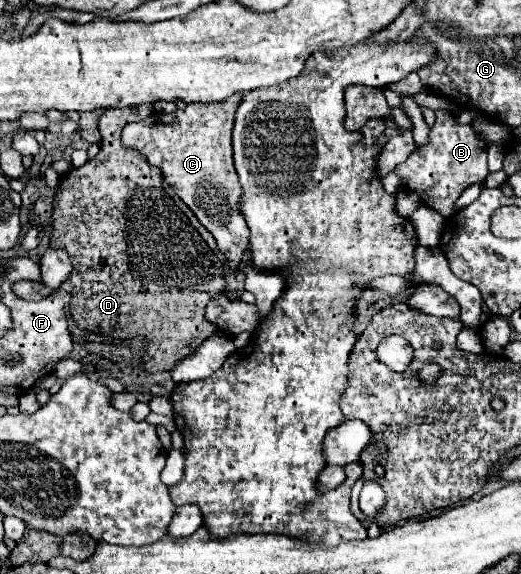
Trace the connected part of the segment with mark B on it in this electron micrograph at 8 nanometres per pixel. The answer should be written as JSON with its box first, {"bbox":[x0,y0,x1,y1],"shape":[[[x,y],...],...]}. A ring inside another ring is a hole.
{"bbox":[394,110,488,218],"shape":[[[436,110],[436,122],[430,128],[428,142],[424,146],[416,146],[408,160],[394,168],[394,174],[402,178],[410,192],[414,190],[420,196],[424,206],[430,206],[448,218],[454,202],[470,184],[484,184],[484,178],[488,176],[486,144],[476,136],[472,126],[458,124],[452,112]]]}

